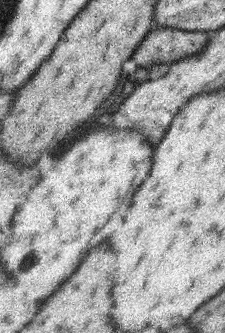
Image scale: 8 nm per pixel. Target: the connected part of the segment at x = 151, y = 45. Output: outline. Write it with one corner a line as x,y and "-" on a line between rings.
154,27
148,37
138,45
132,59
140,67
160,63
172,63
180,61
184,57
190,57
198,53
208,43
209,32
176,31
176,29
160,29

